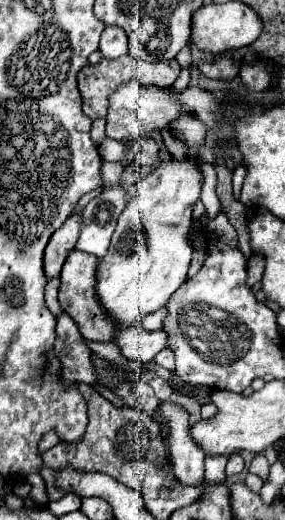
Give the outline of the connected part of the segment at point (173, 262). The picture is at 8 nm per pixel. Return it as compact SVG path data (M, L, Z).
M159 156L157 166L137 182L137 196L127 202L117 220L109 252L97 266L97 296L119 328L139 324L149 312L167 304L171 294L187 280L191 264L193 208L201 196L203 174L199 160Z

